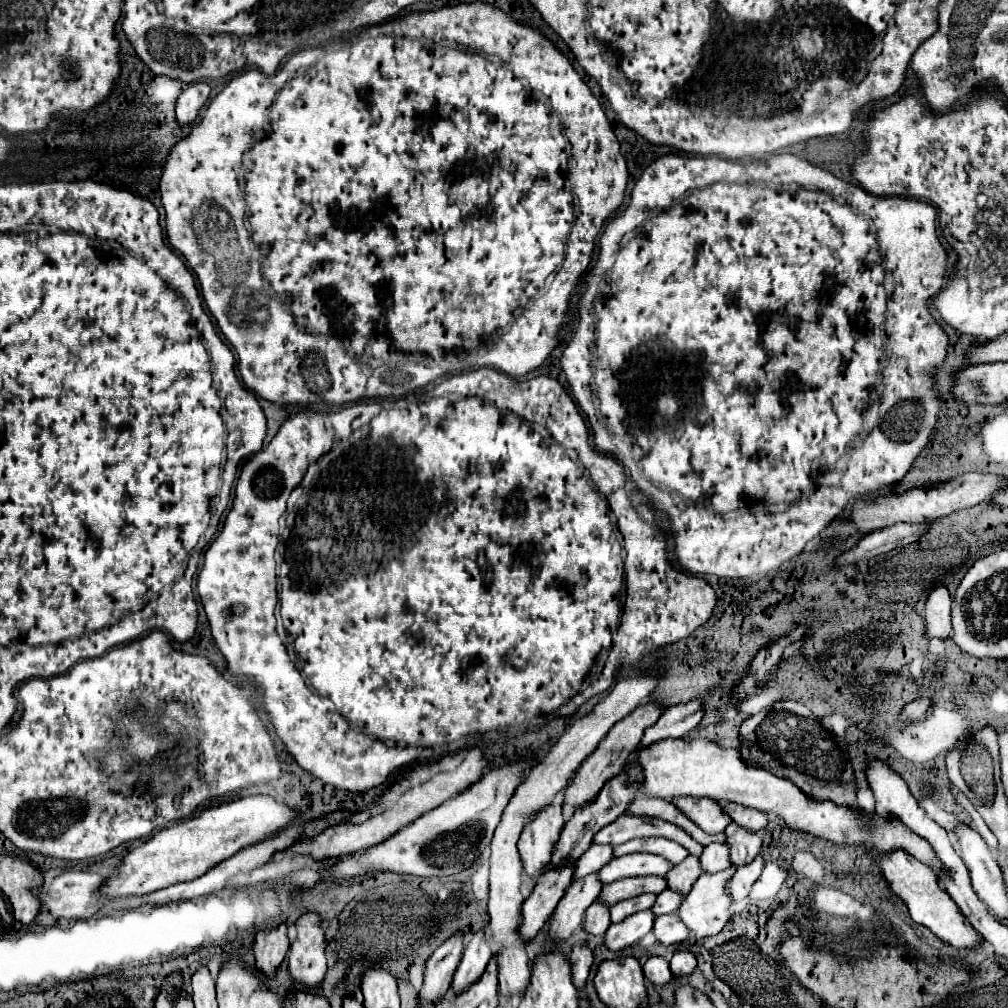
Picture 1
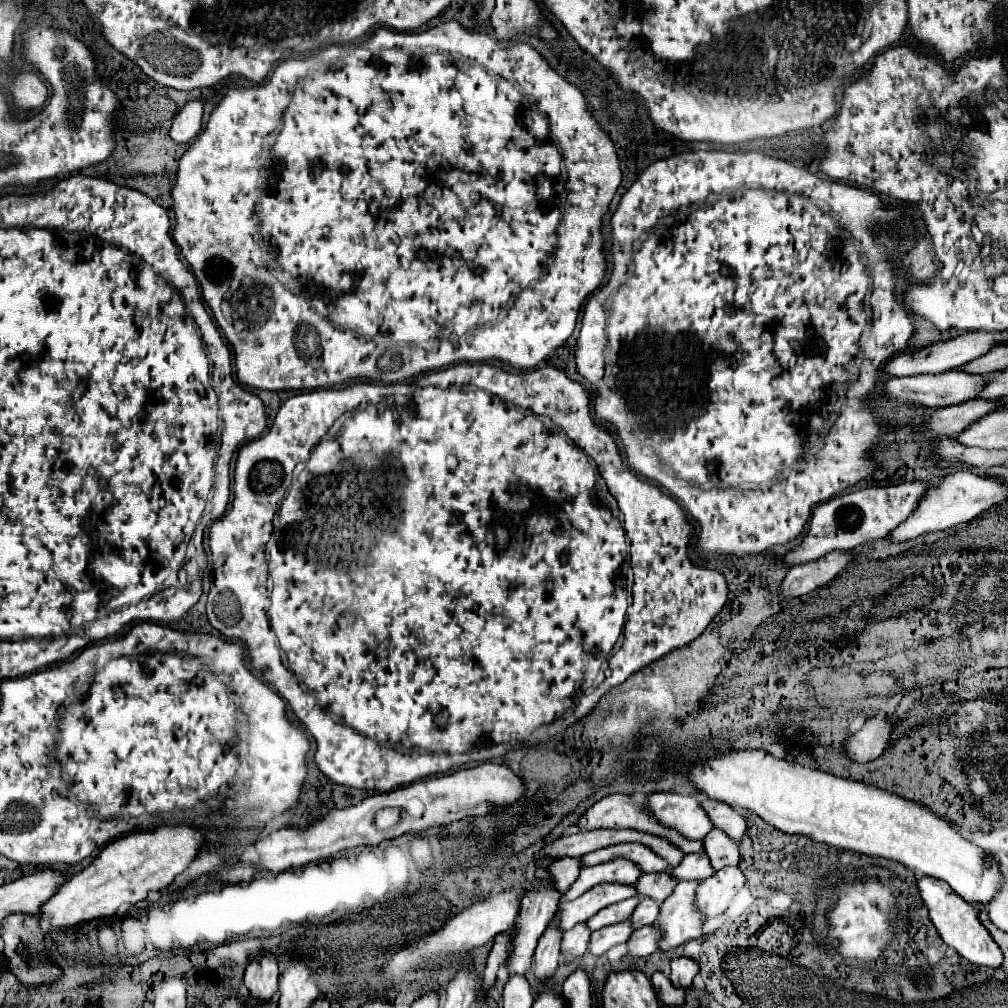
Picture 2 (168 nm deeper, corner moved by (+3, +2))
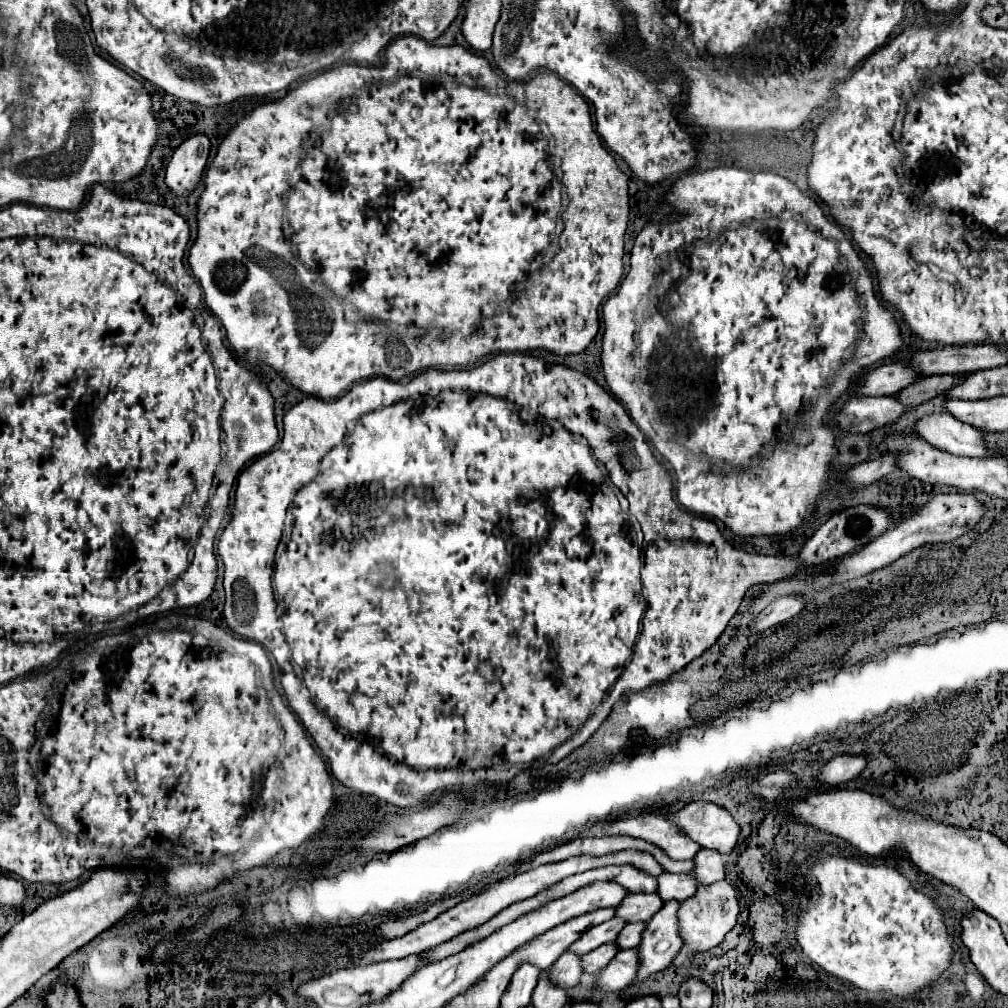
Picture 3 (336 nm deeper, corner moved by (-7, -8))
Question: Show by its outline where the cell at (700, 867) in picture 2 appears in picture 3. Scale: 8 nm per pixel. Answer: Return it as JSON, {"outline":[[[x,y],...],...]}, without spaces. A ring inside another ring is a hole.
{"outline":[[[661,874],[657,876],[659,880],[659,890],[657,894],[667,902],[667,900],[687,900],[691,894],[695,894],[699,882],[691,882],[691,874]]]}

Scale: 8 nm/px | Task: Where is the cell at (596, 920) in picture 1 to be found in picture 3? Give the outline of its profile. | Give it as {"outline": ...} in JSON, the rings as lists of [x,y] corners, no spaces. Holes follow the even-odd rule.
{"outline":[[[565,952],[551,968],[549,968],[549,978],[557,982],[563,988],[579,984],[583,976],[583,966],[581,966],[581,956],[575,952]]]}

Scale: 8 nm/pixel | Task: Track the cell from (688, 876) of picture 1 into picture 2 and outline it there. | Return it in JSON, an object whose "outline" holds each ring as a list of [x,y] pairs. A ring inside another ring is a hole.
{"outline":[[[665,872],[645,874],[645,876],[639,876],[639,880],[635,882],[635,890],[637,890],[637,896],[641,898],[651,898],[655,902],[661,902],[665,900],[665,896],[669,896],[675,884],[677,882],[673,882],[671,876],[665,876]]]}

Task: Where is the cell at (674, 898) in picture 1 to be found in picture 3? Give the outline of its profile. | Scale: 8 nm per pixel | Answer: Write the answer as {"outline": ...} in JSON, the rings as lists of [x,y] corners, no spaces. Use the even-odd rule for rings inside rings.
{"outline":[[[643,922],[627,924],[627,926],[623,928],[623,932],[619,934],[619,938],[617,938],[619,948],[621,948],[621,950],[625,950],[625,948],[637,948],[639,942],[641,942],[641,934],[643,934],[645,926],[647,926],[647,924],[643,924]]]}

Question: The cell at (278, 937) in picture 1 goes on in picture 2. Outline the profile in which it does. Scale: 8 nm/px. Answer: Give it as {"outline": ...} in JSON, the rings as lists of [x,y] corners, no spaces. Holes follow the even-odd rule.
{"outline":[[[269,954],[253,960],[245,970],[245,986],[249,990],[249,998],[259,1002],[269,1002],[277,992],[279,968],[277,960]]]}

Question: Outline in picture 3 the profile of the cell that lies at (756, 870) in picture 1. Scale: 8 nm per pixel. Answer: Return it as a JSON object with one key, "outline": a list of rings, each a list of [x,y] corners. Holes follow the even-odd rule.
{"outline":[[[715,882],[709,886],[699,886],[697,894],[685,902],[681,902],[679,908],[679,932],[685,940],[685,946],[693,952],[709,950],[725,938],[725,934],[737,924],[737,916],[741,912],[739,906],[739,892],[729,882]]]}

